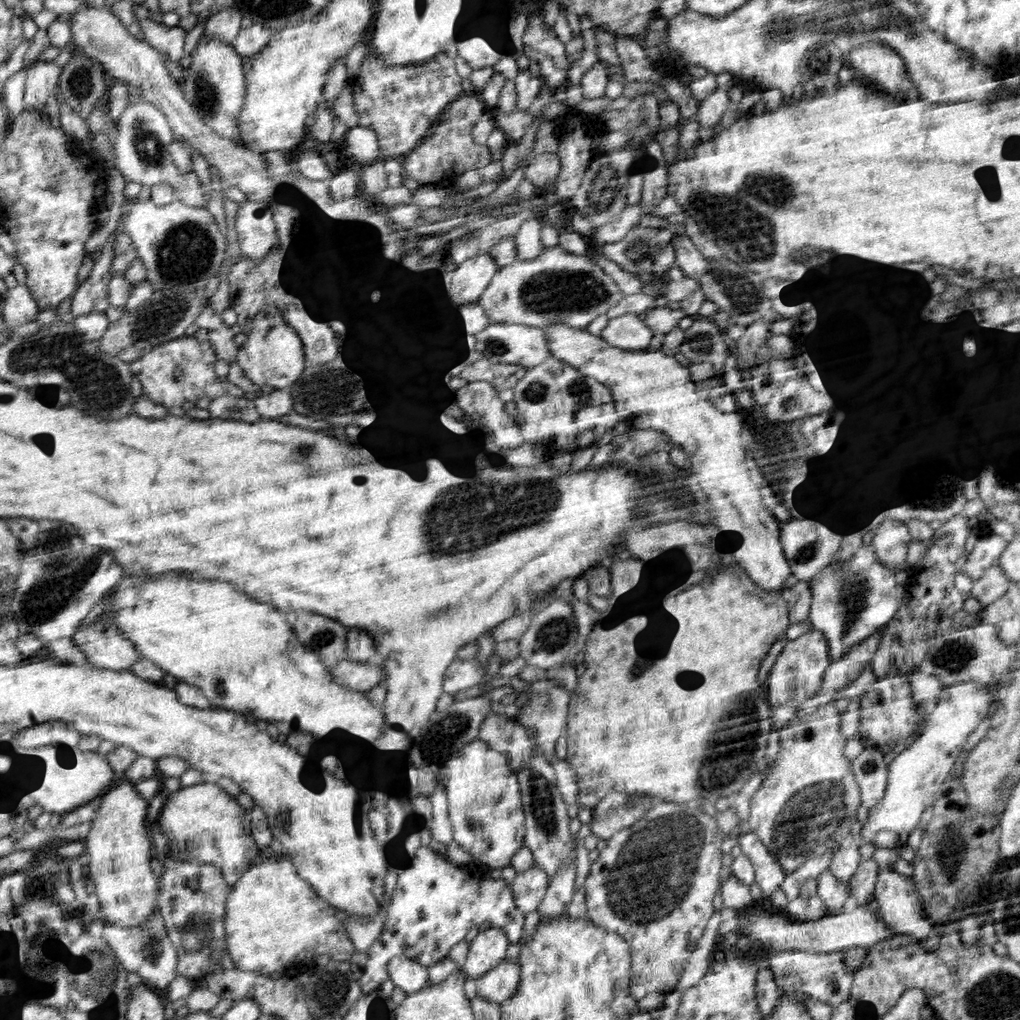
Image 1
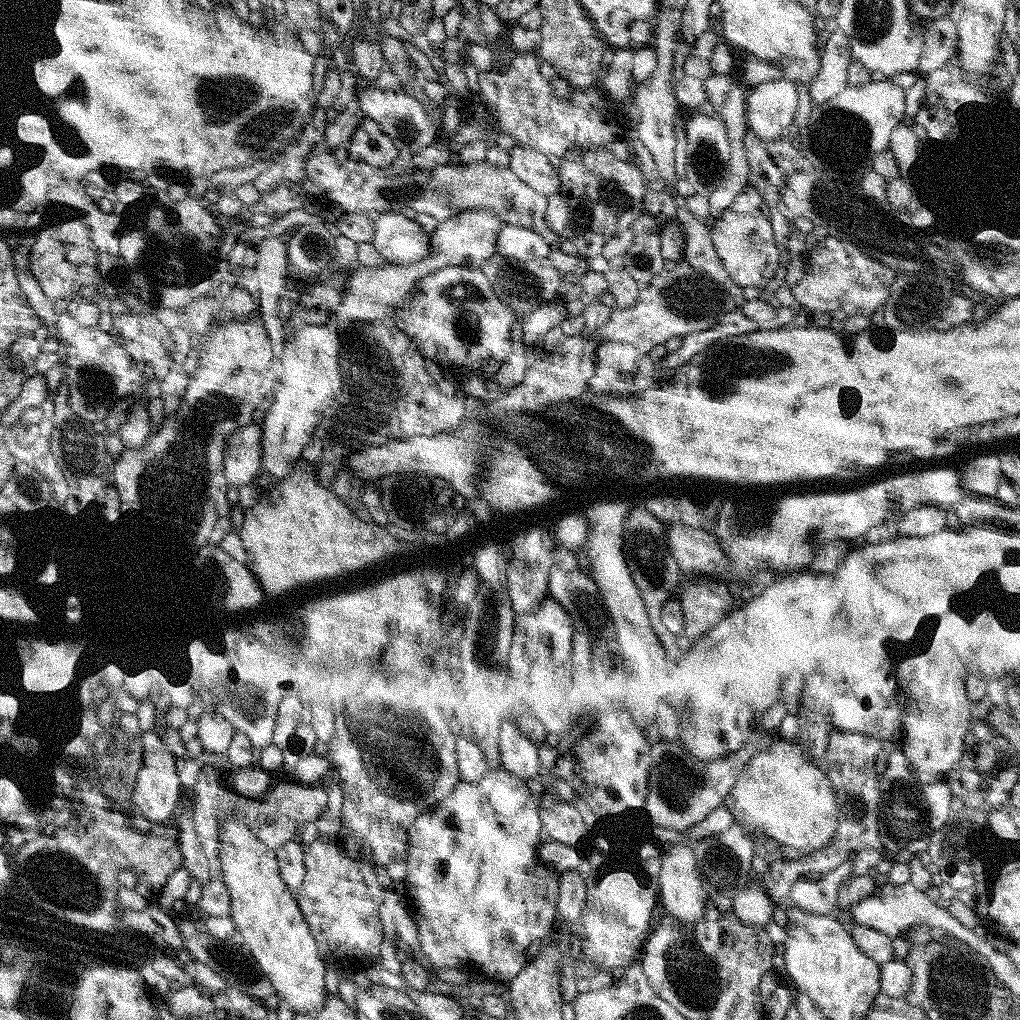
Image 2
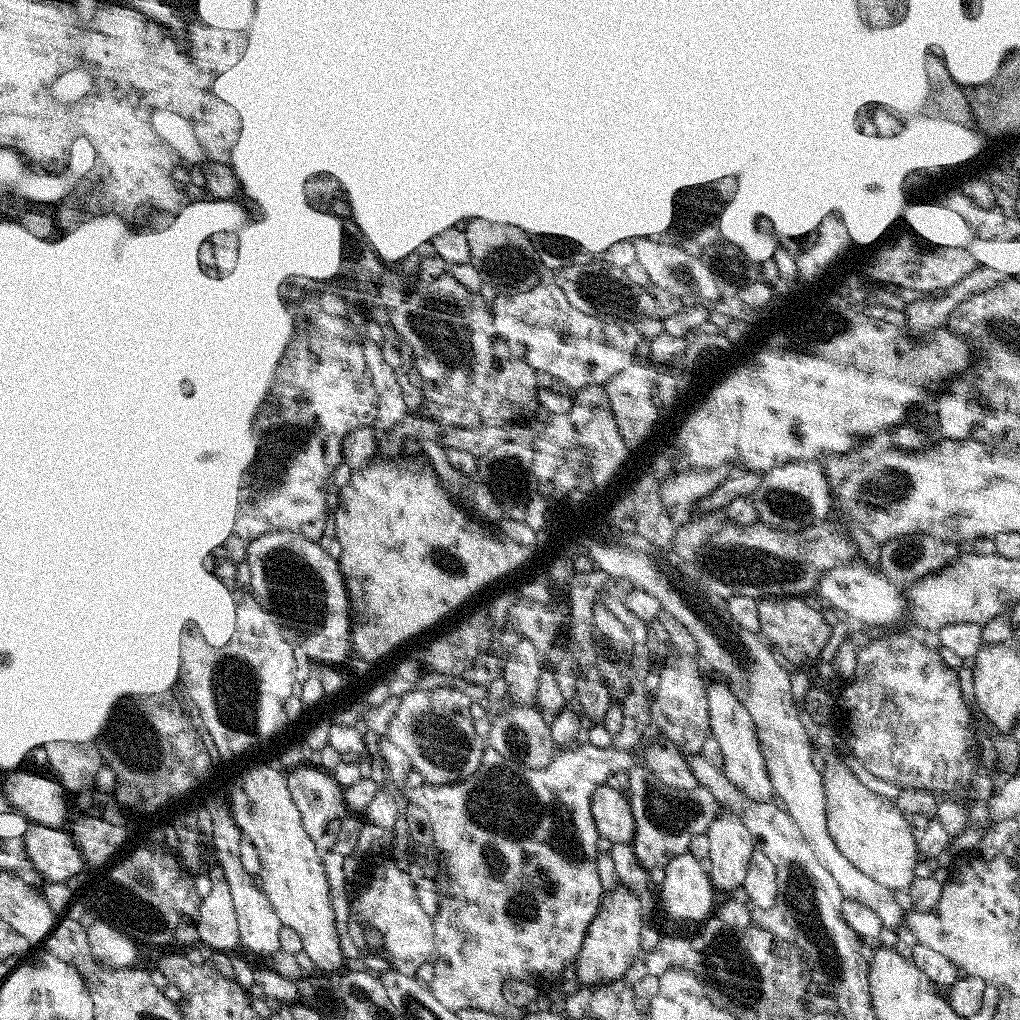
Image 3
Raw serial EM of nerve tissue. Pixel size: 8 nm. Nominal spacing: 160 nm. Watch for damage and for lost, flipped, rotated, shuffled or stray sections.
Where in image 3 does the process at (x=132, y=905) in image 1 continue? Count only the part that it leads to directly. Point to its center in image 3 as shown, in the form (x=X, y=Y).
(x=1006, y=686)

